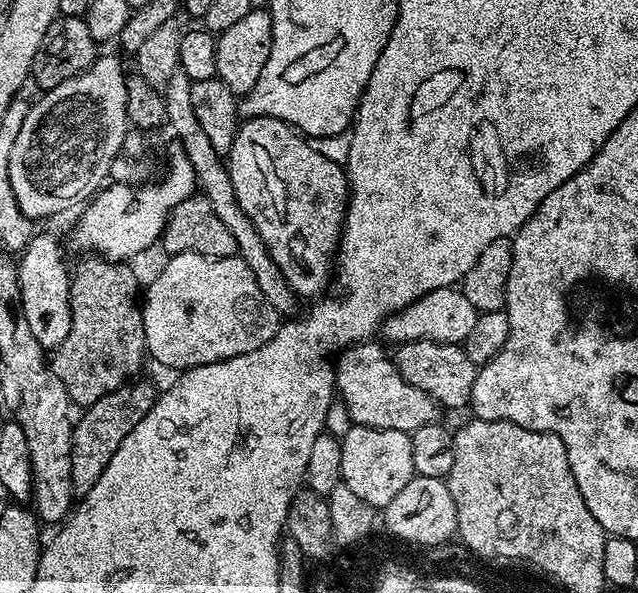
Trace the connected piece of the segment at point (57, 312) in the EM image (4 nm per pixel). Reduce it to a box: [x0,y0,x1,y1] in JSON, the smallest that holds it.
[17,234,71,349]

